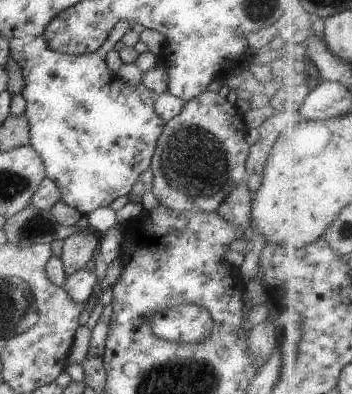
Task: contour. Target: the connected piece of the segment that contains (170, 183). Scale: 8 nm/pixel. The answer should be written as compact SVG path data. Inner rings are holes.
M205 91L182 104L177 116L165 121L161 134L157 137L150 168L153 180L150 192L159 205L183 212L211 212L227 196L227 193L246 178L245 163L251 151L252 133L247 130L242 113L225 97Z

